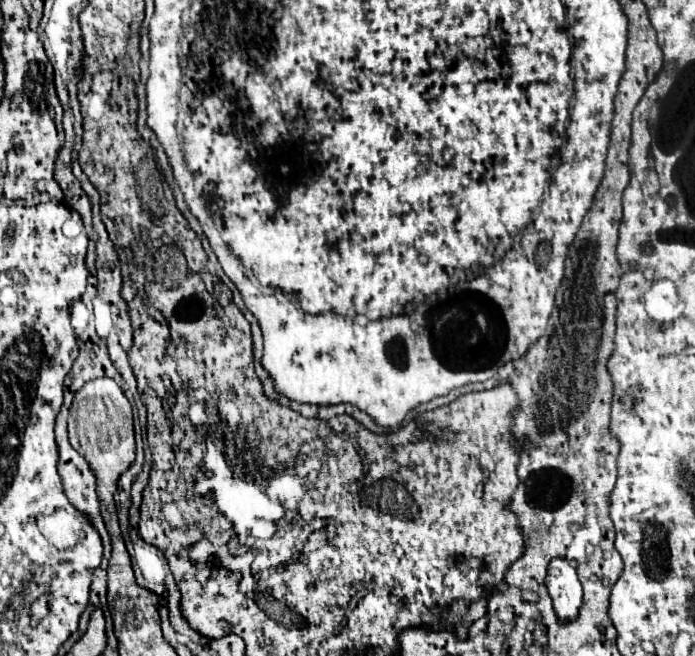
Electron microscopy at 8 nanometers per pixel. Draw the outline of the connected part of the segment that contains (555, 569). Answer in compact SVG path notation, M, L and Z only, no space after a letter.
M553 559L545 579L547 591L553 599L553 609L559 623L571 623L579 617L583 605L583 591L577 571L565 559Z

